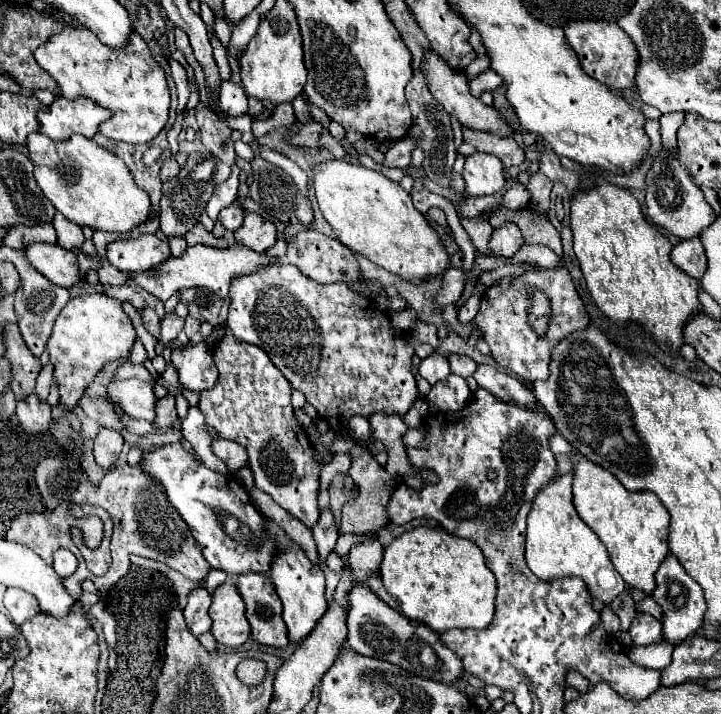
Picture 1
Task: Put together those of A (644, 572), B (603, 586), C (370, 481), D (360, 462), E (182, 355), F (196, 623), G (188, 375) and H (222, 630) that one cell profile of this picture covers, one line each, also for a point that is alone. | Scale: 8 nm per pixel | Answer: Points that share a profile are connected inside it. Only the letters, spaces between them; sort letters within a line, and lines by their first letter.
A
B
C D
E G
F
H

